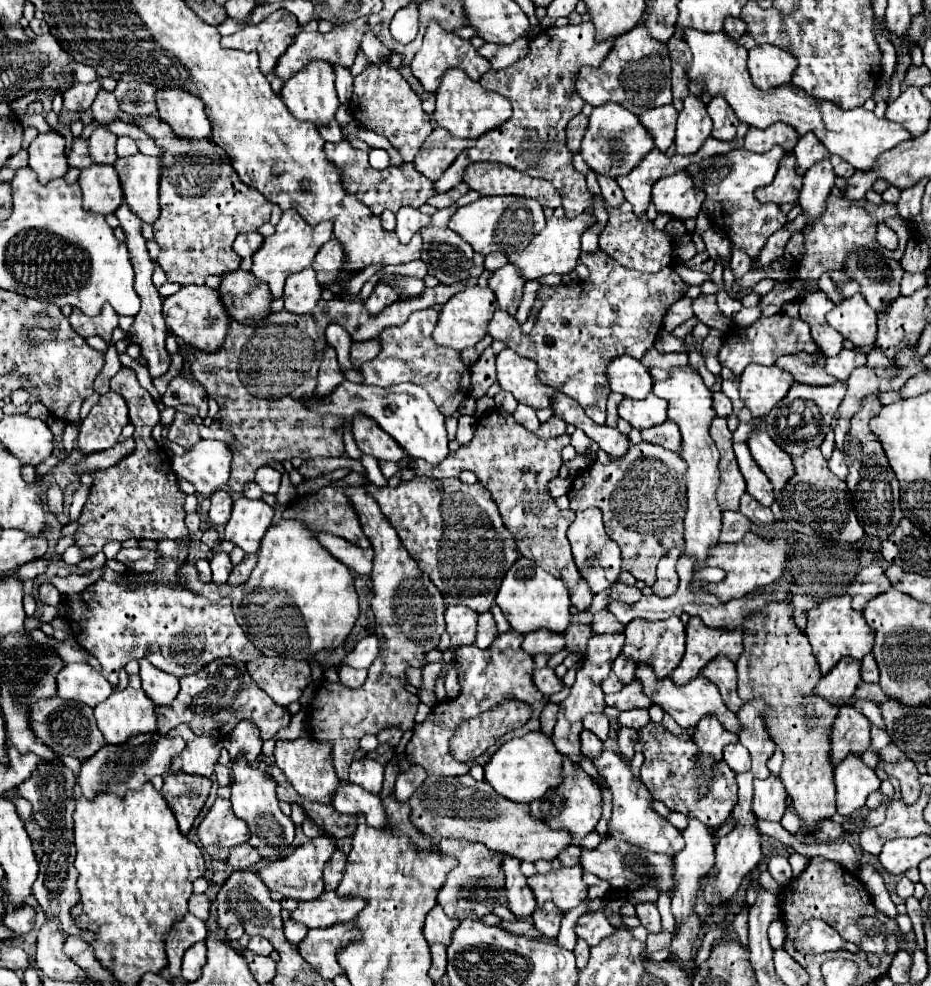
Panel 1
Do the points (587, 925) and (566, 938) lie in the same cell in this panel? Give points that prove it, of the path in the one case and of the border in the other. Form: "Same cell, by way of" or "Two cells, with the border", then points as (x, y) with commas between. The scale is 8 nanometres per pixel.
Two cells, with the border (578, 938), (577, 934), (575, 933), (577, 921), (581, 918), (581, 915), (584, 915), (588, 912)

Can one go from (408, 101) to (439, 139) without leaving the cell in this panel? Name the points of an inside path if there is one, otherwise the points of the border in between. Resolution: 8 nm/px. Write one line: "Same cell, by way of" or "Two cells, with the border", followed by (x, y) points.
Two cells, with the border (412, 162), (417, 156), (423, 141), (433, 132), (435, 127)

